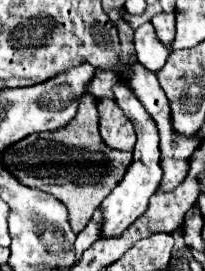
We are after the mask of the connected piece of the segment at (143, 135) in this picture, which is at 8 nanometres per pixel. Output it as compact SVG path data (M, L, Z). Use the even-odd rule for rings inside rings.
M119 78L113 84L113 96L115 96L117 106L125 112L125 116L131 118L131 122L135 126L135 132L137 132L137 144L135 144L135 150L133 150L133 162L131 162L125 178L101 202L103 212L105 212L105 224L103 224L101 236L115 236L115 234L123 232L129 224L133 224L135 218L139 218L147 210L149 198L157 190L157 186L163 178L163 168L159 166L159 160L161 160L159 130L155 128L155 120L151 120L151 116L147 116L147 110L143 108L141 100L135 96L135 92L131 90L131 86L127 84L125 78Z

